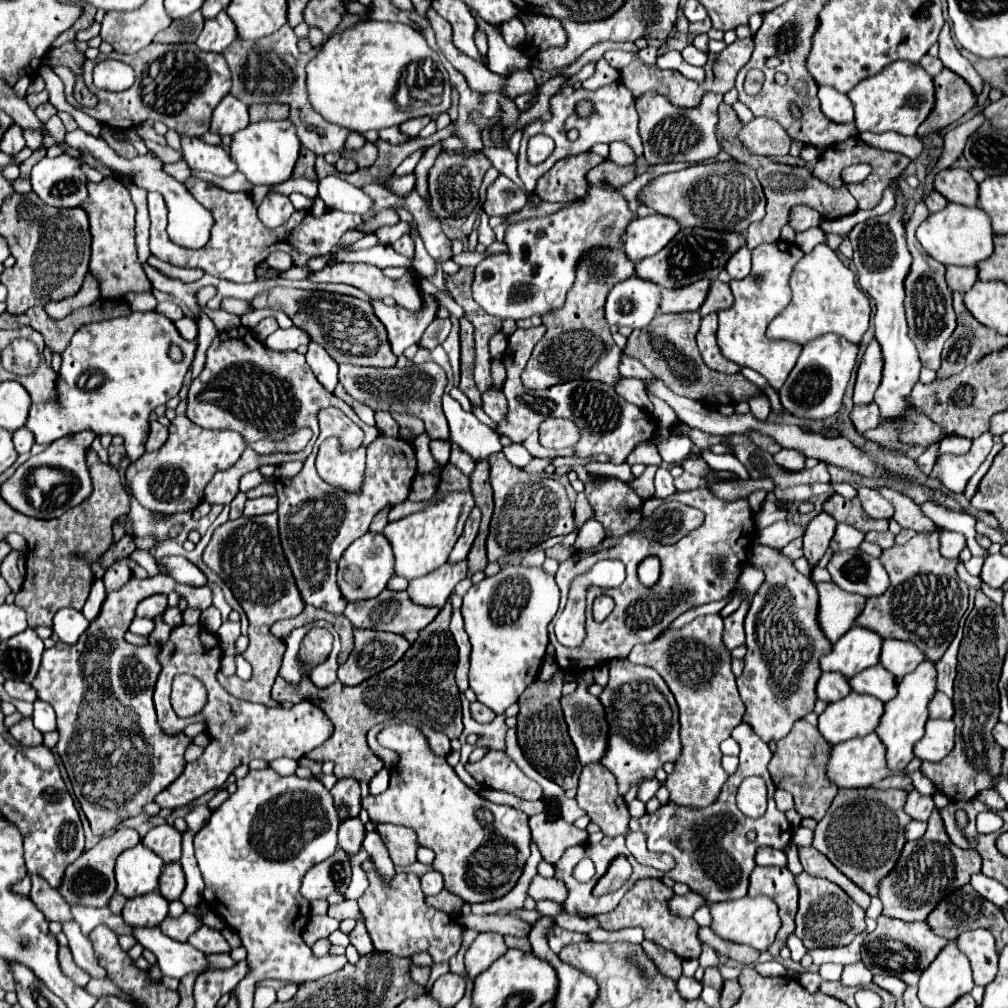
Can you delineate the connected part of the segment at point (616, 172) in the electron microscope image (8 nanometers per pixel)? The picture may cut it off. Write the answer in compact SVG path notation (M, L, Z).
M603 161L599 163L597 167L593 167L589 173L587 173L587 181L597 181L597 183L603 183L603 181L609 181L613 185L625 185L629 183L631 179L635 177L635 165L627 165L627 167L619 167L615 165L613 161Z

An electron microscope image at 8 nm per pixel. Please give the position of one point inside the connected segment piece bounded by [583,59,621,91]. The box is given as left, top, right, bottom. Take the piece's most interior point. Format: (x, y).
(605, 73)

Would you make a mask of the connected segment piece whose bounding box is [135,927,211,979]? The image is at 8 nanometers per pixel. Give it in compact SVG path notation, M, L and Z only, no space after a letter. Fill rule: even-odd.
M159 927L153 929L135 929L135 939L145 949L153 951L157 957L157 965L165 977L183 979L189 973L203 973L203 969L211 969L207 957L199 953L189 943L175 941L165 937Z

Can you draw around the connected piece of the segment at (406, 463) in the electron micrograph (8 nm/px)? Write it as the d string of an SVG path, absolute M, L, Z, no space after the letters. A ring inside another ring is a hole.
M335 407L321 409L317 413L317 419L319 419L320 433L311 454L305 459L303 471L293 479L277 479L277 483L275 483L277 497L279 497L279 509L277 509L279 535L281 535L285 559L289 563L289 569L301 591L303 601L307 605L319 607L329 613L343 613L347 601L341 599L339 587L335 583L337 561L339 561L341 553L357 537L367 533L371 519L383 507L387 507L387 505L395 507L409 499L411 481L417 471L417 461L415 461L413 445L409 445L405 439L391 439L391 437L379 435L367 447L365 483L363 483L361 493L349 495L349 493L343 493L341 489L333 489L317 475L317 469L313 465L319 445L324 439L337 436L343 446L350 449L350 445L361 445L364 435L360 427ZM321 499L323 499L323 503L317 503ZM327 499L335 501L335 503L327 503Z

